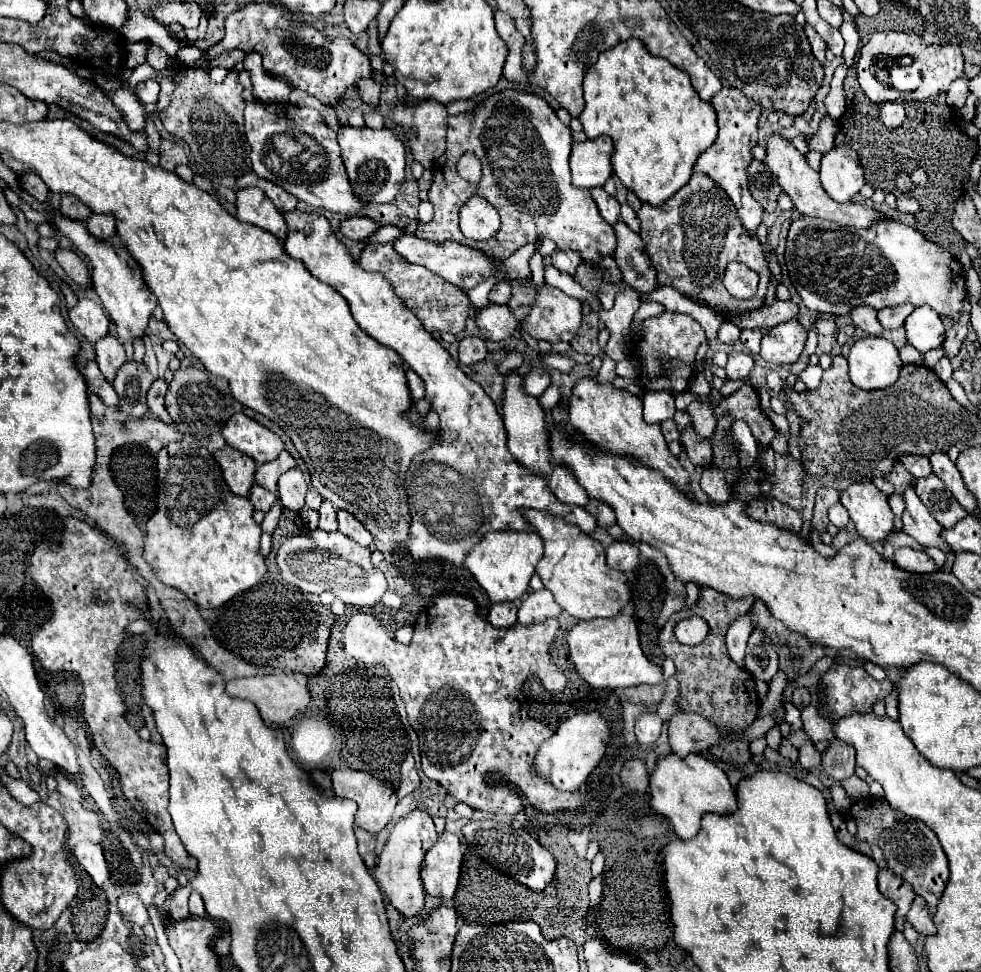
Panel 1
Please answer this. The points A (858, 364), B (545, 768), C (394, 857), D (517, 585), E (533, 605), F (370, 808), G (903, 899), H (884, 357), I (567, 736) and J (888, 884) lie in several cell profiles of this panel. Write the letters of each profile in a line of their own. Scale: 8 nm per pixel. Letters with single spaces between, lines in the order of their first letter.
A H
B I
C
D
E
F
G J

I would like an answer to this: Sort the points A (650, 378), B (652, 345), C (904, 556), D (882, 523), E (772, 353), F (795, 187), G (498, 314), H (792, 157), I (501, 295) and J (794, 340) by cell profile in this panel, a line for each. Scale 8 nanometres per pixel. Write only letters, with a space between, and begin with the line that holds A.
A B
C
D
E J
F H
G
I

